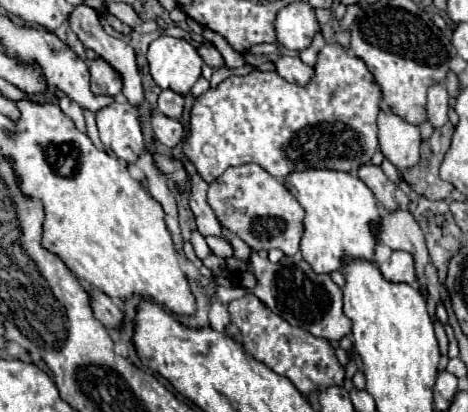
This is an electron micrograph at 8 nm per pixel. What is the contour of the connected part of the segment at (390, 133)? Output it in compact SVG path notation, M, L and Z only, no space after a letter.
M387 107L381 109L377 123L379 123L379 145L385 159L391 161L399 171L417 165L421 145L419 127L405 123Z

